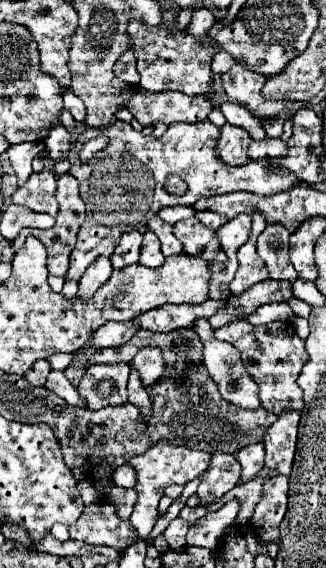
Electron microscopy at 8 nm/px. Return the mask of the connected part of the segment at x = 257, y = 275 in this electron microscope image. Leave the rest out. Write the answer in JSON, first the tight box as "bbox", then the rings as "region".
{"bbox":[231,214,269,296],"region":[[[251,214],[253,218],[253,228],[251,228],[251,236],[249,240],[239,248],[237,252],[237,260],[239,260],[239,270],[231,282],[231,294],[239,296],[243,290],[251,288],[257,282],[263,282],[269,278],[267,266],[265,262],[261,262],[261,256],[257,254],[257,234],[261,234],[267,226],[265,218],[261,218],[261,214]]]}

